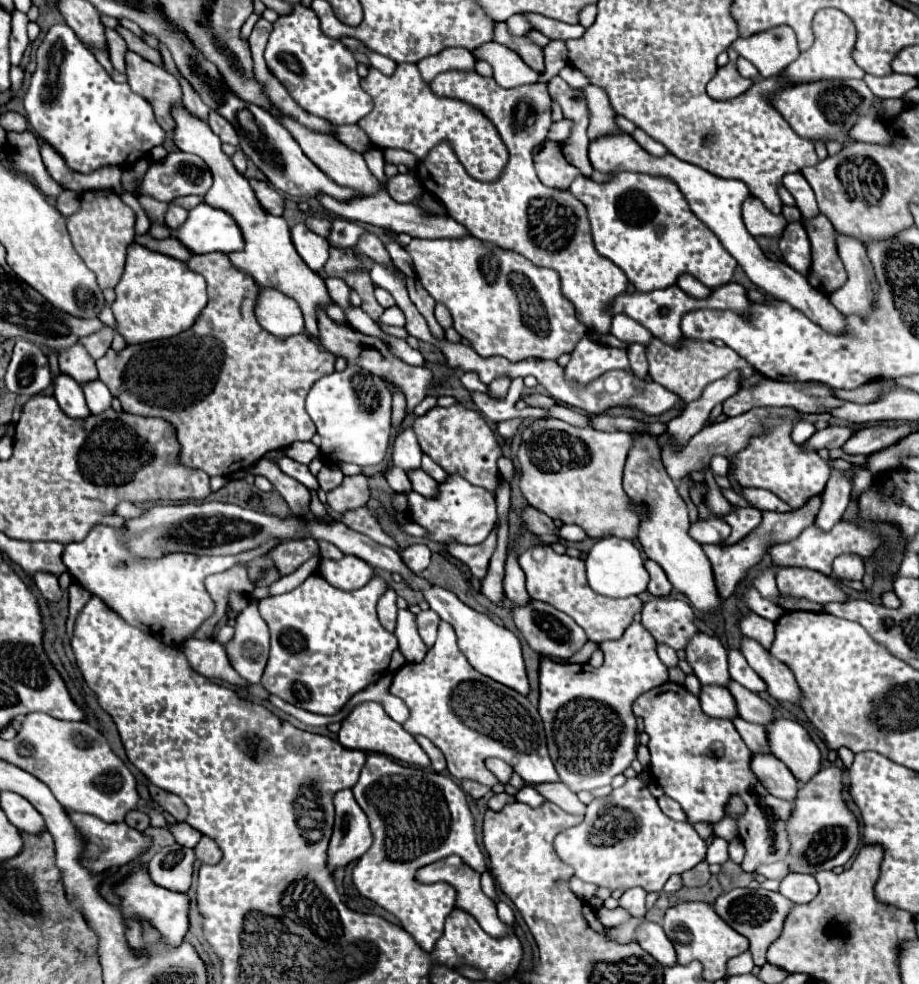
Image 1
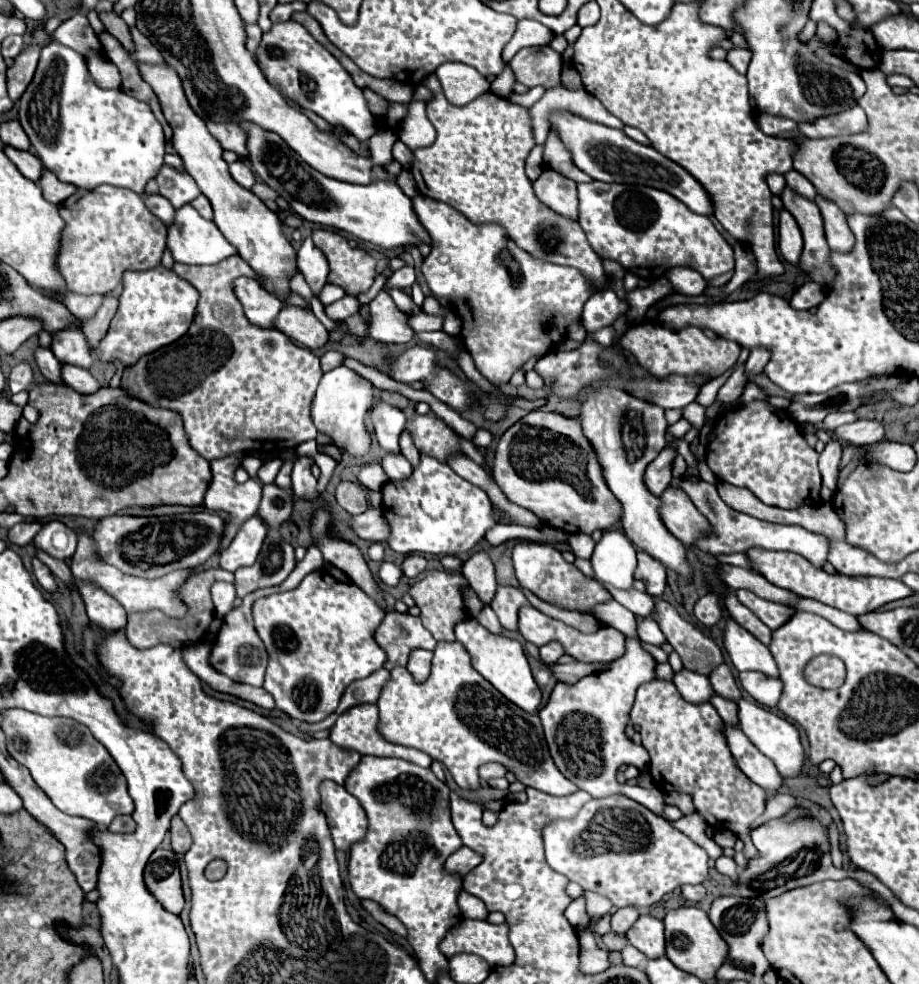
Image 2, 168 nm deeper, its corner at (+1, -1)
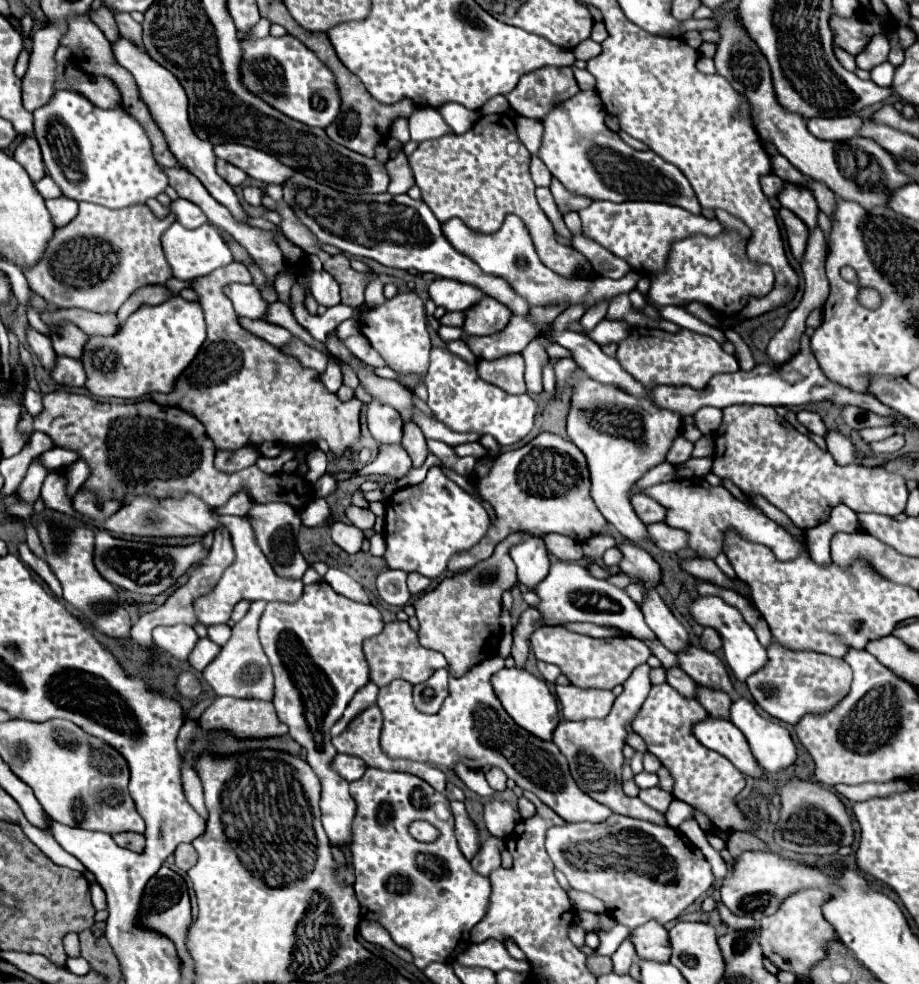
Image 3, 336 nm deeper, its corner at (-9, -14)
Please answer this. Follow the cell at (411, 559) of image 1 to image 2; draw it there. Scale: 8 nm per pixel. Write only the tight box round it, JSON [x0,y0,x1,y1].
[401,555,427,577]

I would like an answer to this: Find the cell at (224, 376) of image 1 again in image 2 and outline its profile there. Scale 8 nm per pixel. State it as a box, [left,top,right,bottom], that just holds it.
[121,255,323,461]

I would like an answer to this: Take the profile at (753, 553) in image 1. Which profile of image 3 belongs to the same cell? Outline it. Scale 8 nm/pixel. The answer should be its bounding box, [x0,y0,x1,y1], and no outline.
[699,628,721,652]

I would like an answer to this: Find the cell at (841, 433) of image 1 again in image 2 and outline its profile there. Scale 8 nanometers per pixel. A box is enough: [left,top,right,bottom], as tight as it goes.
[833,419,885,445]

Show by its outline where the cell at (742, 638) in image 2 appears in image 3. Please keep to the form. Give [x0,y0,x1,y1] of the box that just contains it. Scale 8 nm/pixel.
[689,596,767,680]

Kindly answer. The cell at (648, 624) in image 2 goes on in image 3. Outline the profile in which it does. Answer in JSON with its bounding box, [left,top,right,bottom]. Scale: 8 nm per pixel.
[533,560,655,640]

